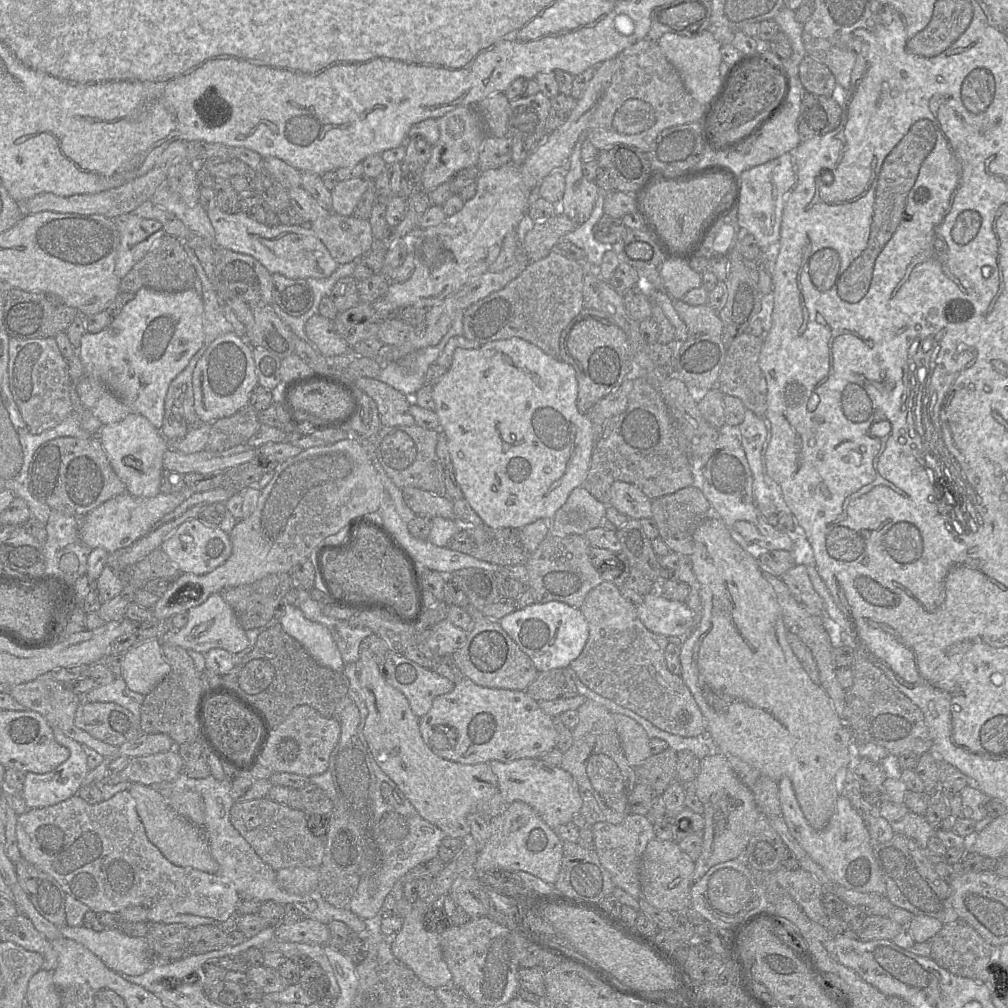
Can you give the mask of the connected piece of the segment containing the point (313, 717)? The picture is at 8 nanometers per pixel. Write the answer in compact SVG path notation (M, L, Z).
M307 705L295 707L277 727L273 727L260 762L275 772L294 773L310 777L329 768L329 758L340 739L340 721L325 718Z

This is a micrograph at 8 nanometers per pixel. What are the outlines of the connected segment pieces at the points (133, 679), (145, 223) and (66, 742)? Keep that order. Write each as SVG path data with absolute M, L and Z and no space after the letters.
M149 639L131 647L123 654L121 678L128 688L136 693L147 695L170 672L160 639Z
M134 213L121 214L113 219L120 235L120 247L117 254L115 275L122 279L140 261L150 249L165 235L162 224L153 219L141 218Z
M53 728L55 740L69 750L69 757L52 771L44 774L27 772L21 796L30 809L51 806L76 795L89 769L87 755L82 745L66 736L59 728Z

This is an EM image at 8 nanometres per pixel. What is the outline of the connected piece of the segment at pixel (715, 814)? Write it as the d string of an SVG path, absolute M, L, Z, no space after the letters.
M713 753L700 760L700 771L695 782L696 796L704 807L705 826L702 852L695 861L694 882L716 864L742 858L761 814L752 791L739 779L723 753Z

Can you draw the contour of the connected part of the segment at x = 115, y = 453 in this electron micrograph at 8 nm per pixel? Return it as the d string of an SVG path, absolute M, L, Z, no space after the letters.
M136 412L124 419L103 425L98 438L107 458L129 494L135 497L151 498L160 493L164 476L163 455L170 448L170 442L151 422Z

